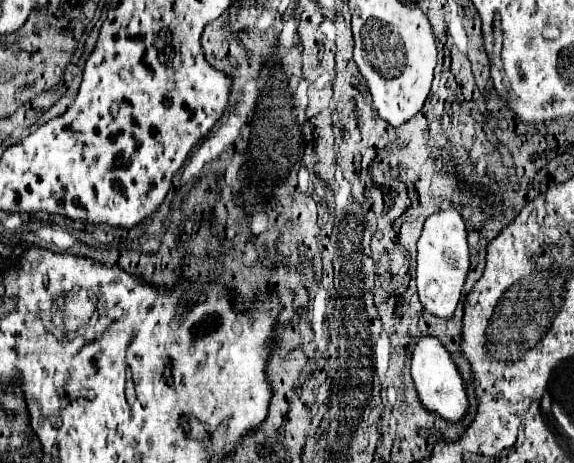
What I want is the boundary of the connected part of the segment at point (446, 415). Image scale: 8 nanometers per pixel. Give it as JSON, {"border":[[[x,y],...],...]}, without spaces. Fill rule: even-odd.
{"border":[[[424,335],[414,345],[410,359],[410,375],[414,379],[420,405],[426,411],[440,415],[448,423],[458,423],[460,419],[464,419],[470,407],[468,391],[464,389],[464,379],[460,377],[456,361],[452,359],[450,351],[442,345],[442,341],[436,335]]]}

